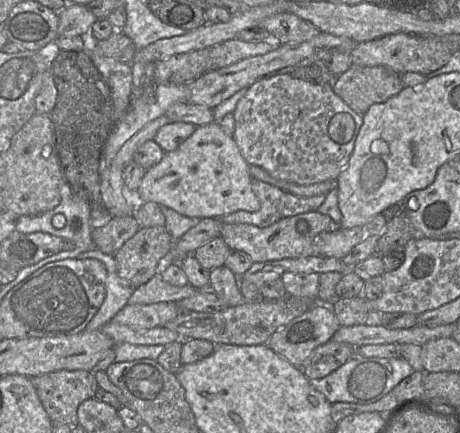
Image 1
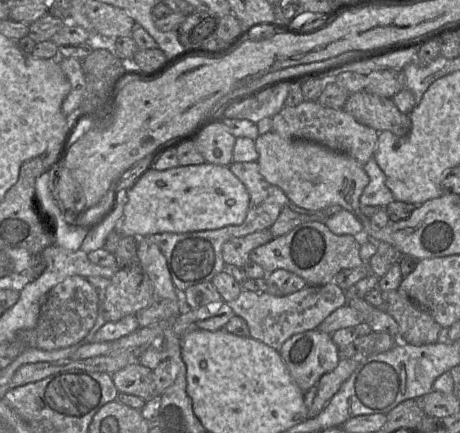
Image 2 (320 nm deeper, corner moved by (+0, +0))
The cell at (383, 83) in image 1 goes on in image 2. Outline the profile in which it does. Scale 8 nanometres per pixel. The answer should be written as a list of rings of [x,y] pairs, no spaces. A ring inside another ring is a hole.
[[[365,91],[352,93],[343,110],[359,123],[378,132],[389,131],[398,138],[406,137],[411,130],[408,114],[402,113],[390,98]]]

